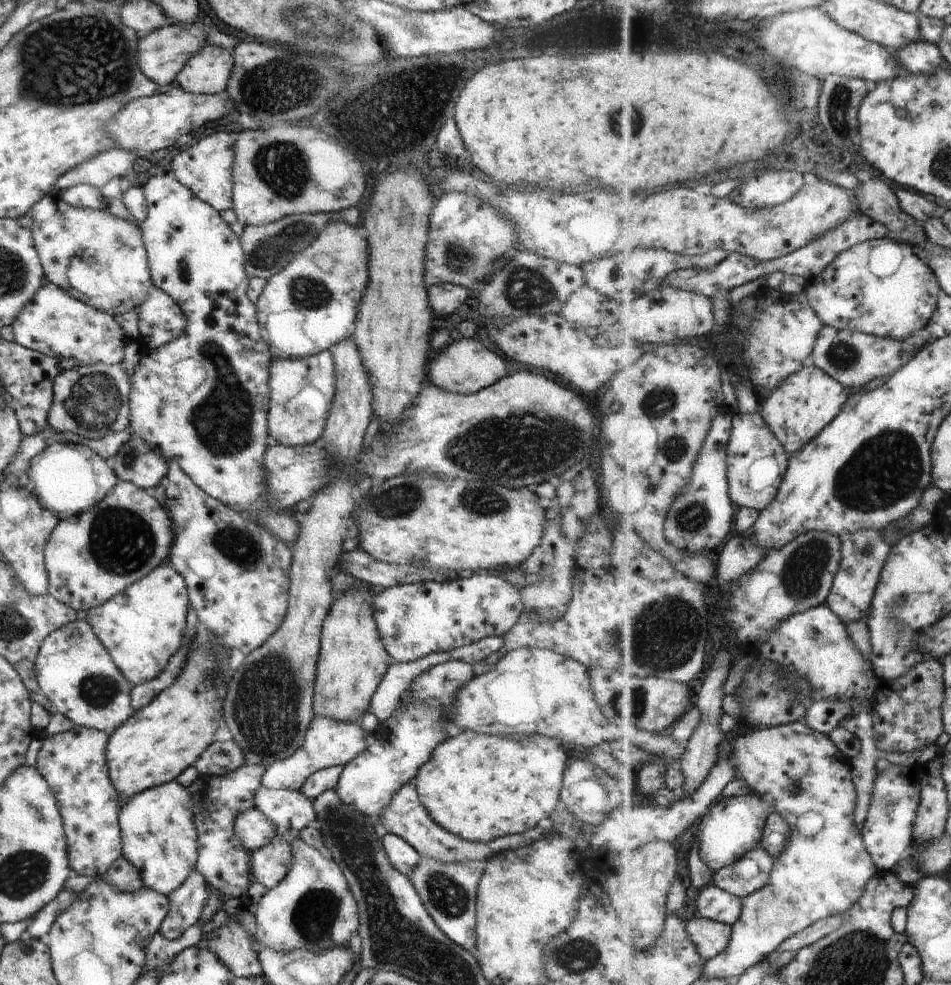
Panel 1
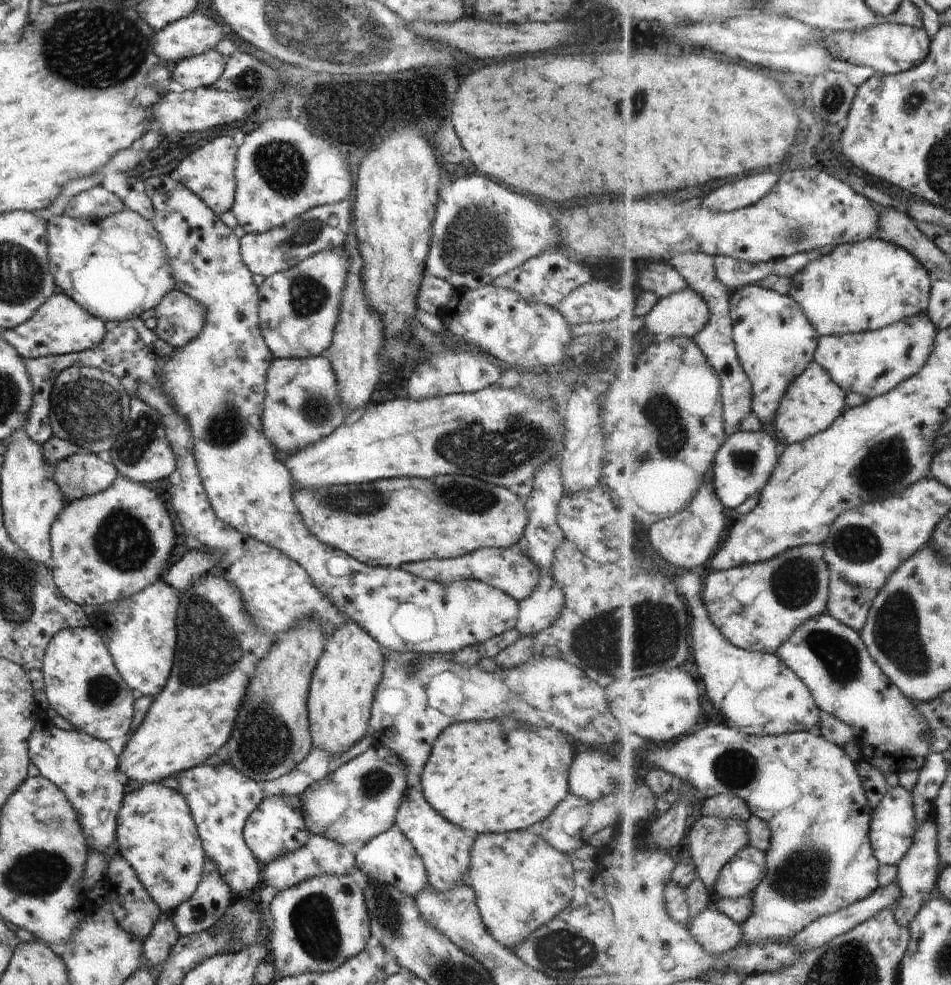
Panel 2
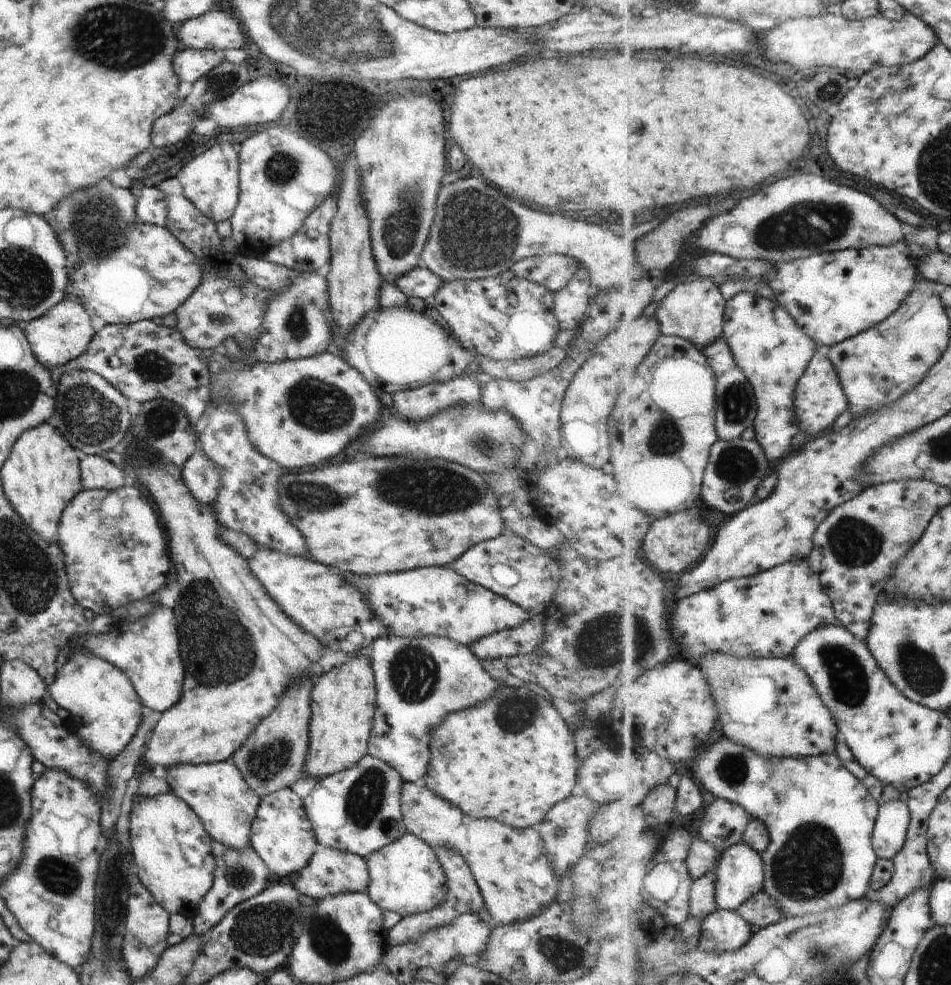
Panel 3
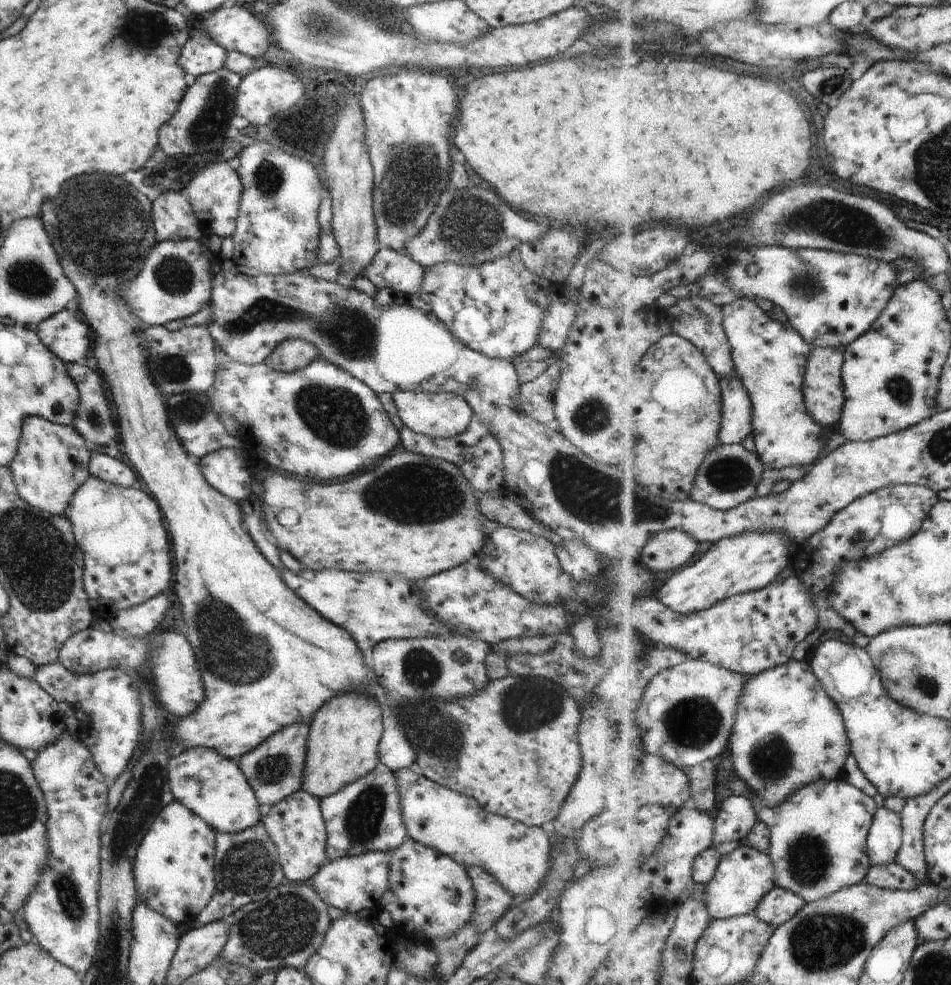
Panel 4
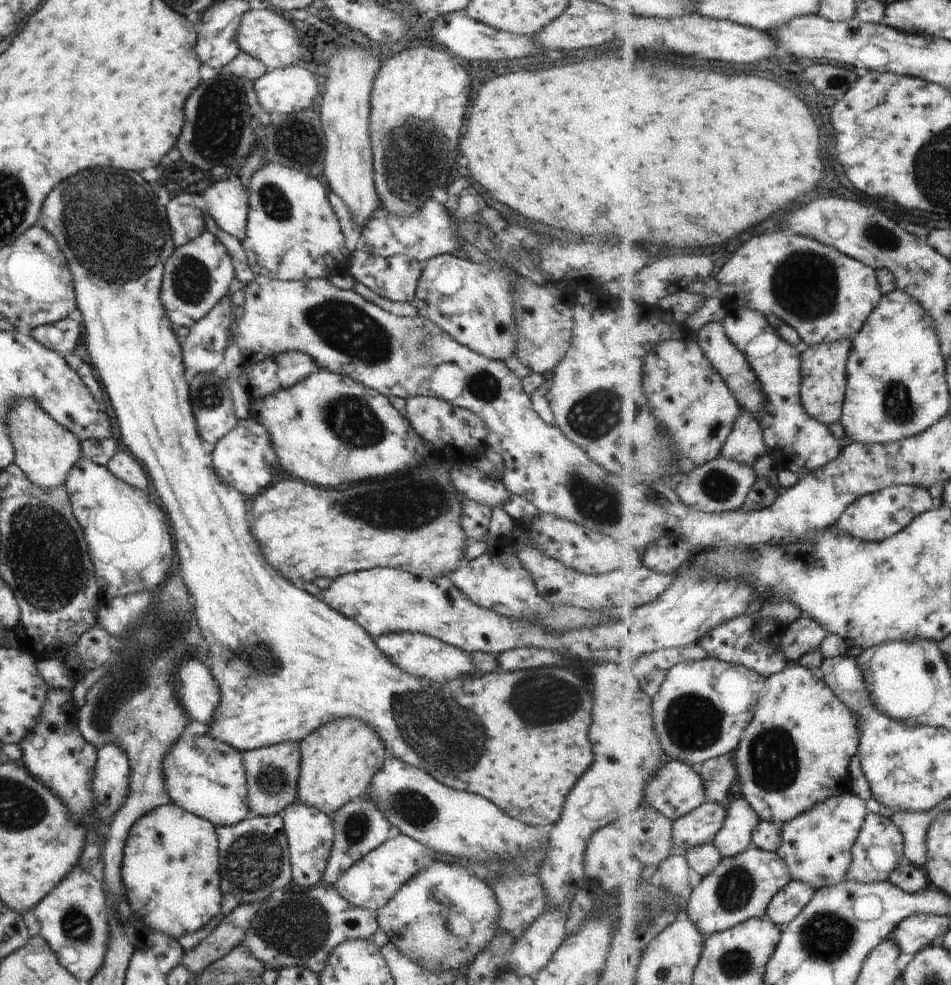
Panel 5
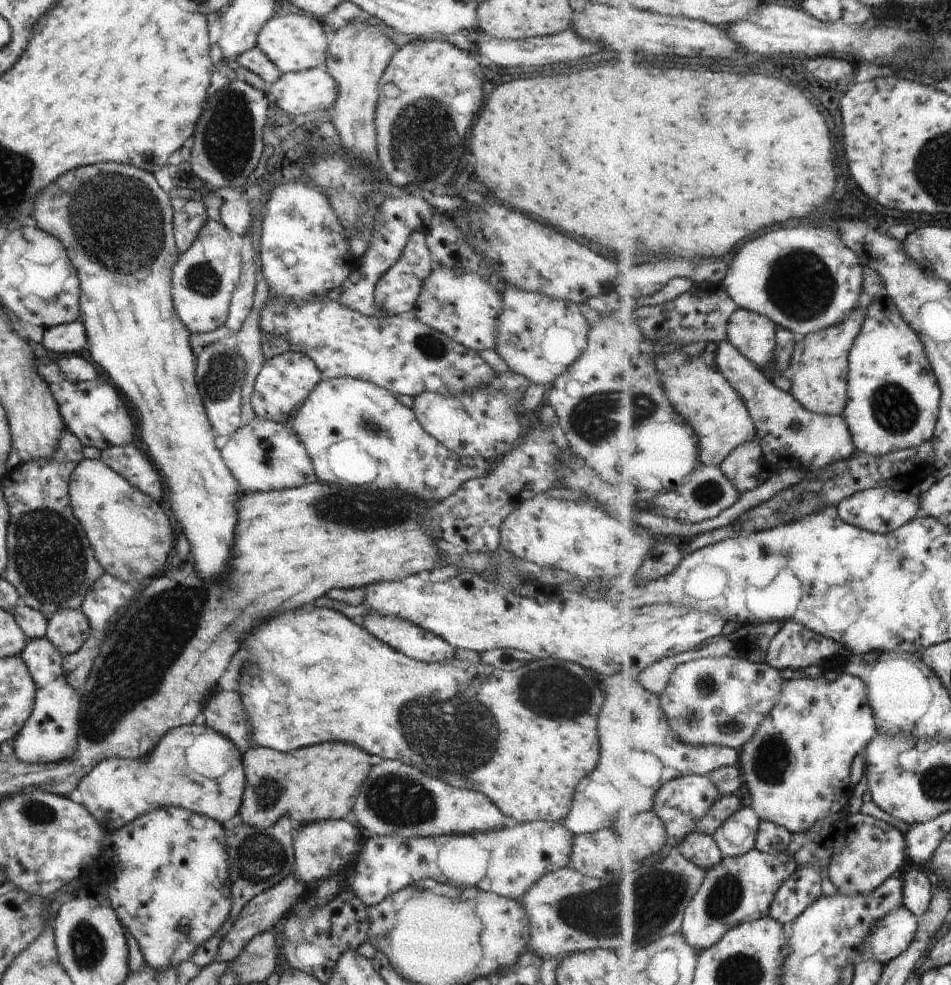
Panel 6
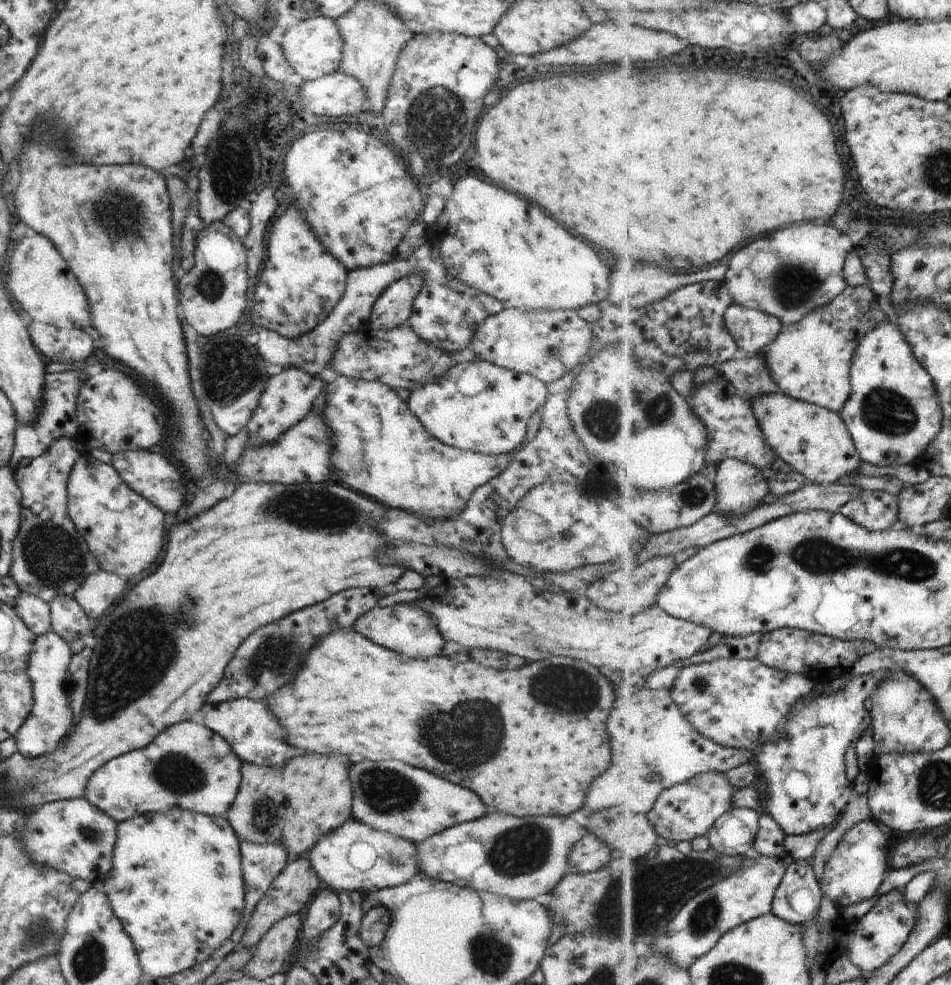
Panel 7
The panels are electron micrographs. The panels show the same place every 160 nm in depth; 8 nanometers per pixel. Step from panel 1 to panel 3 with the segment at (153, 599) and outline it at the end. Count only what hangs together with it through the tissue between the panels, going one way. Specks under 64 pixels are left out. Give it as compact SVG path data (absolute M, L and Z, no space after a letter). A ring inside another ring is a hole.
M157 606L148 616L130 623L122 621L122 624L116 625L114 630L104 635L88 633L78 638L72 637L56 657L57 670L59 671L68 662L71 649L74 649L78 642L94 656L113 664L124 672L134 685L144 706L162 713L172 708L180 700L185 679L176 617L172 608Z

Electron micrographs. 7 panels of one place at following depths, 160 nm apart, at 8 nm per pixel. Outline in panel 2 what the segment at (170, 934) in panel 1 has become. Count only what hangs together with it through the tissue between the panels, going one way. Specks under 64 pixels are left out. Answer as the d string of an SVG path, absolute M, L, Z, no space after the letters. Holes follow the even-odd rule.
M207 860L196 892L177 906L171 917L182 936L206 931L223 918L236 899L235 892L225 883L216 864Z

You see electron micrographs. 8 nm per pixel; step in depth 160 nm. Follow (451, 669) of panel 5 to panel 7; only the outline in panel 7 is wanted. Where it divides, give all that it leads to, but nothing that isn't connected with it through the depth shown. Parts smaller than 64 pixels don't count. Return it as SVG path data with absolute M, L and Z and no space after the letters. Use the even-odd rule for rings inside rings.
M395 603L389 607L376 606L356 619L352 628L370 642L375 642L381 647L396 651L398 654L409 656L413 659L429 659L441 654L445 645L444 637L439 633L439 628L430 619L431 616L418 605L410 603Z

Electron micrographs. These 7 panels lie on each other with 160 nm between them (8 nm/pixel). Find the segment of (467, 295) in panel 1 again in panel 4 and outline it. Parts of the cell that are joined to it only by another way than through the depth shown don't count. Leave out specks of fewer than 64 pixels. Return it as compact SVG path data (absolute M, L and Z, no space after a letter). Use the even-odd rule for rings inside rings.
M380 248L374 260L362 270L379 289L391 289L395 293L403 293L407 298L420 294L424 284L425 268L416 260L394 250Z

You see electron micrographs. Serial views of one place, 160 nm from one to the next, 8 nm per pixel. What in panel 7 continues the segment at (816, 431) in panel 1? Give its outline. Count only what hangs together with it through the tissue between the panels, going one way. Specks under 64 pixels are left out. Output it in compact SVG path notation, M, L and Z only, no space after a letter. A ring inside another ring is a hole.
M870 282L859 287L848 285L838 299L811 312L801 323L784 327L779 337L762 352L766 356L773 379L780 385L781 392L793 396L799 401L808 401L834 412L841 413L853 393L851 368L855 363L855 354L859 344L871 331L888 319L880 304L880 297L874 295Z

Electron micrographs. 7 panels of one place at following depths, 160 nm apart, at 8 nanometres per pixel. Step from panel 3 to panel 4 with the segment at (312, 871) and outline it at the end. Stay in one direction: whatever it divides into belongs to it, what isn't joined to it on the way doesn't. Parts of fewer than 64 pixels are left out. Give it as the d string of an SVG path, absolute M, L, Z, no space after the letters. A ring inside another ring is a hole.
M368 852L360 856L346 856L338 860L328 860L320 866L320 872L310 878L309 887L327 906L344 912L374 912L379 909L382 894L388 891L388 852Z

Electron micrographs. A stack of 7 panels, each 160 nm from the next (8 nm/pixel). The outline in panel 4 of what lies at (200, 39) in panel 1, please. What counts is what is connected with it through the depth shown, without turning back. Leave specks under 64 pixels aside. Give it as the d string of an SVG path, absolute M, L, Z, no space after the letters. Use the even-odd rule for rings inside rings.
M235 4L222 6L194 21L194 24L204 27L221 47L244 53L253 59L264 56L270 46L275 47L266 22Z

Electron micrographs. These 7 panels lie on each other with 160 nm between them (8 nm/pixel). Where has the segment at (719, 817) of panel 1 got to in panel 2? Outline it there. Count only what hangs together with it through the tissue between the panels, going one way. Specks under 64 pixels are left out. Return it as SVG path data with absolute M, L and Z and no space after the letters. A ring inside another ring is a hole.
M715 817L703 818L692 828L690 832L690 848L692 858L698 867L698 877L701 877L706 883L706 886L712 890L715 895L716 878L720 876L722 869L734 857L750 844L749 828L747 827L748 821L743 819L721 819Z

